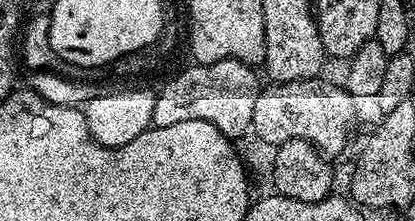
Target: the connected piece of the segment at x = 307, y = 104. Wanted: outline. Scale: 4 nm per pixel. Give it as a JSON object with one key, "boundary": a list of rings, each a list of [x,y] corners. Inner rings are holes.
{"boundary":[[[322,77],[307,78],[304,82],[280,82],[260,89],[257,104],[253,104],[251,130],[263,142],[268,142],[271,148],[277,148],[289,140],[305,140],[315,147],[320,154],[332,156],[339,154],[347,146],[347,137],[351,134],[351,121],[355,118],[356,99],[347,93],[342,85],[334,86],[331,82],[323,82]]]}

